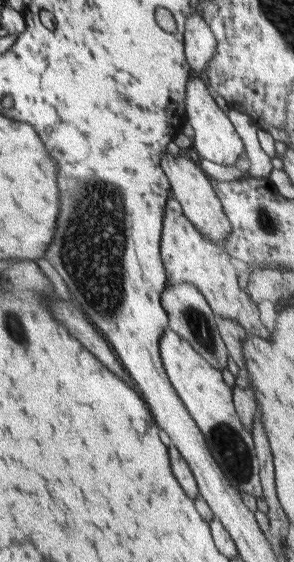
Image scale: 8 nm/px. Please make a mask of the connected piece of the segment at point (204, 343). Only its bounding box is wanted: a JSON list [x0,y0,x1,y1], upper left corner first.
[160,283,228,370]

